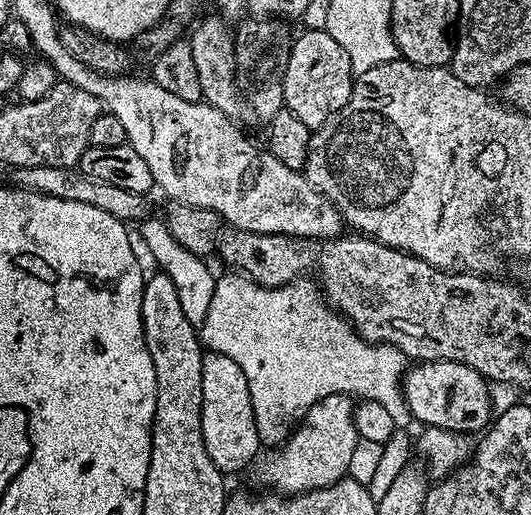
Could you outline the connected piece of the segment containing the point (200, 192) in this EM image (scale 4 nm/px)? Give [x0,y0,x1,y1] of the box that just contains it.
[43,40,343,240]

